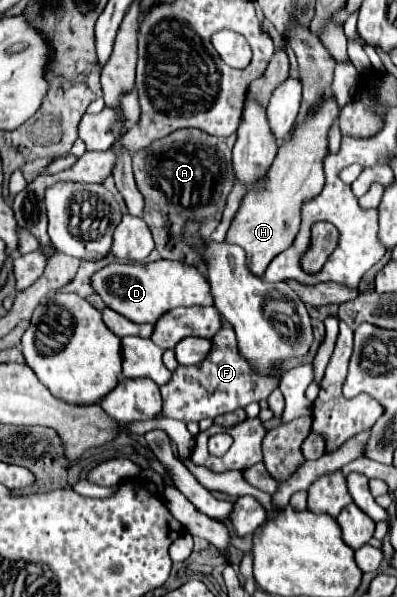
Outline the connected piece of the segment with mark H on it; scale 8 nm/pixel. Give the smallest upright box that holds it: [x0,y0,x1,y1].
[227,95,339,275]

